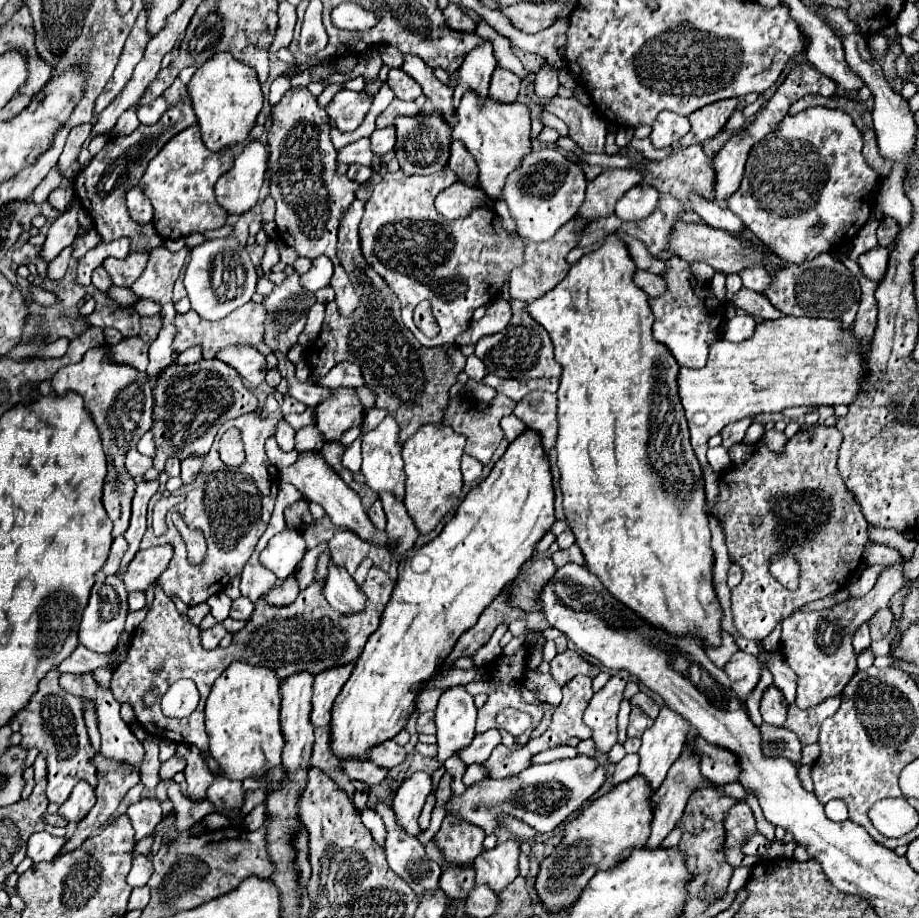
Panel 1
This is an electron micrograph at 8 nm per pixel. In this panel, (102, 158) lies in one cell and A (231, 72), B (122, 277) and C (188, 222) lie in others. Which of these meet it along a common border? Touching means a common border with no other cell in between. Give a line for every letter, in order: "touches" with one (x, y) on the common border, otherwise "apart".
A: touches (193, 109)
B: touches (140, 250)
C: touches (161, 149)

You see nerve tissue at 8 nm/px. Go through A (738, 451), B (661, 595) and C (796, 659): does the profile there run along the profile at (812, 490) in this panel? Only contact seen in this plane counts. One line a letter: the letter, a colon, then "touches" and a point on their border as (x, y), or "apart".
A: touches (746, 458)
B: touches (706, 511)
C: touches (791, 615)

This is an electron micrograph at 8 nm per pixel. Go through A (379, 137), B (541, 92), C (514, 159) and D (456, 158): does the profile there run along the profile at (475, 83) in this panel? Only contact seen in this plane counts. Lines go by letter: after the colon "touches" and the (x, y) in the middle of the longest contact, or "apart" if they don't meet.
A: apart
B: apart
C: touches (475, 94)
D: apart

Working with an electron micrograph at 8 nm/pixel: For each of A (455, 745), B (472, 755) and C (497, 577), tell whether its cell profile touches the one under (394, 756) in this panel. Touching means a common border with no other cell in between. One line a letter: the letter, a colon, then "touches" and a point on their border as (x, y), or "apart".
A: apart
B: apart
C: touches (377, 745)

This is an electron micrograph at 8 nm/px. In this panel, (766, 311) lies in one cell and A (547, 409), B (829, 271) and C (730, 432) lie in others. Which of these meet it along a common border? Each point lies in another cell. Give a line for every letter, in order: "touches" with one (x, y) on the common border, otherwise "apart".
A: apart
B: touches (772, 304)
C: apart

